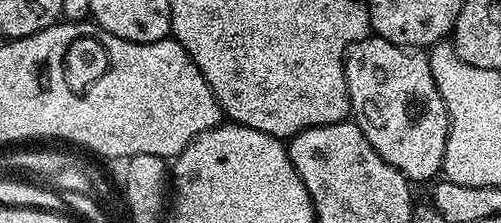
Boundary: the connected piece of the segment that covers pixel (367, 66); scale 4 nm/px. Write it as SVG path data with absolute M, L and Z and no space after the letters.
M369 35L348 50L344 74L352 100L351 116L362 135L366 135L370 147L390 167L402 171L409 182L431 182L444 167L448 112L434 83L427 56Z

